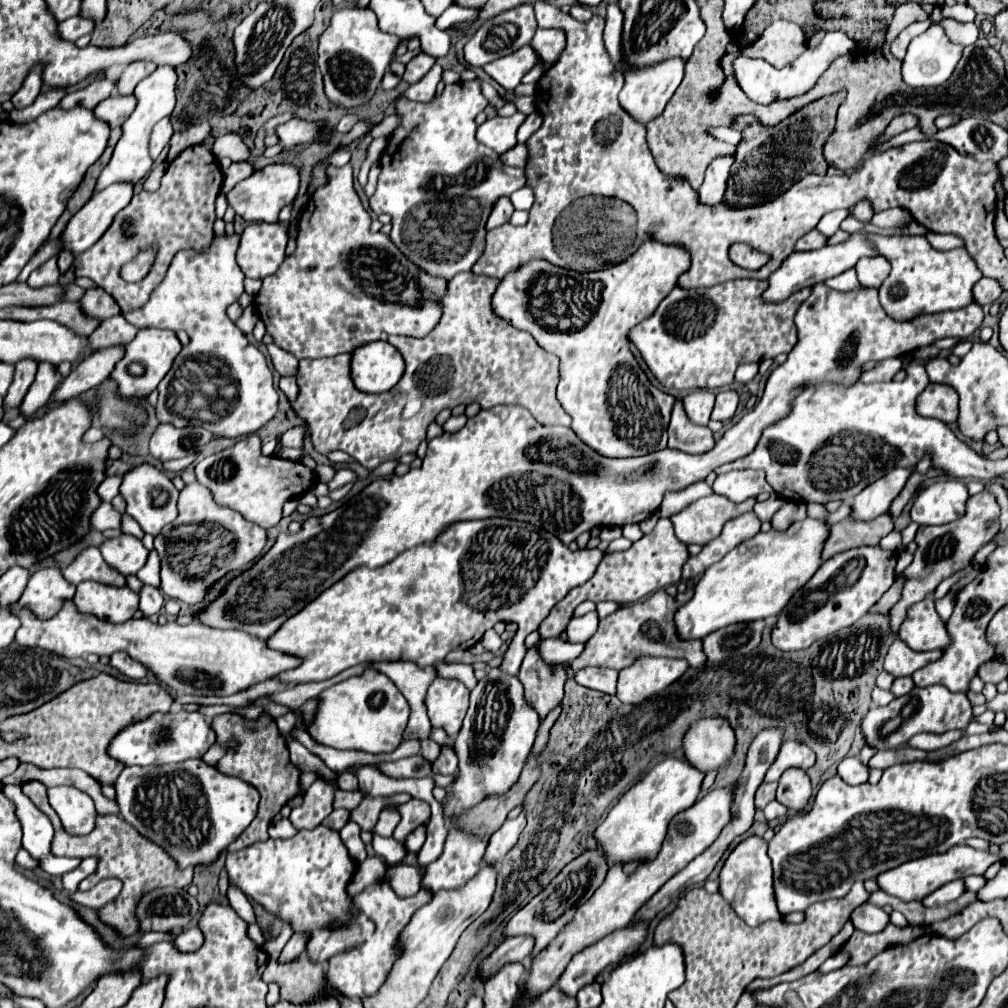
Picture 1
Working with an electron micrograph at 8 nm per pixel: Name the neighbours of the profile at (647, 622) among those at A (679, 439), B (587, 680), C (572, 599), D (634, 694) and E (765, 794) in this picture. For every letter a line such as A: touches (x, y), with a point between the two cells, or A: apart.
A: apart
B: touches (597, 666)
C: touches (644, 598)
D: touches (657, 656)
E: apart

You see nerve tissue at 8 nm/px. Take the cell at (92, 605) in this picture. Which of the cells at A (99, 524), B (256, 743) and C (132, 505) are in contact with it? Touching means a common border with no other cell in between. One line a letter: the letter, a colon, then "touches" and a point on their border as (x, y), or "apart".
A: apart
B: apart
C: apart

